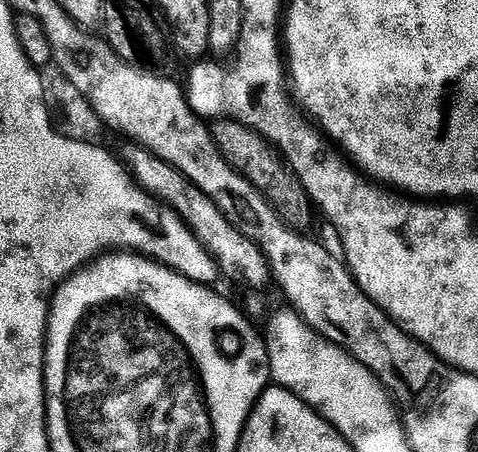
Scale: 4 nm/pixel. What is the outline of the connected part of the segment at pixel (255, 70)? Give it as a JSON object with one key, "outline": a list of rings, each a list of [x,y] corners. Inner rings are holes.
{"outline":[[[246,24],[232,56],[238,60],[217,64],[217,59],[202,58],[191,63],[194,65],[184,79],[186,100],[191,110],[206,122],[233,122],[261,134],[271,130],[274,135],[270,133],[270,143],[282,153],[291,168],[302,168],[302,176],[318,176],[314,168],[322,168],[328,152],[322,149],[316,137],[305,136],[299,113],[282,98],[279,35],[277,38],[266,24]],[[302,160],[310,160],[310,164],[302,164]]]}

